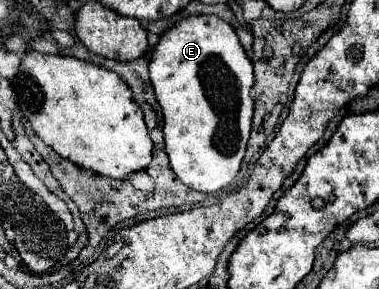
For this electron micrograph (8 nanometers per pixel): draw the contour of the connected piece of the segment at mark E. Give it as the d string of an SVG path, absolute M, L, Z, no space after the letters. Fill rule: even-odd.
M187 16L167 30L153 50L149 64L151 84L155 88L157 102L165 120L165 146L171 160L171 168L177 178L199 192L211 194L229 186L245 156L245 146L251 132L253 118L253 64L247 58L231 24L217 16Z

